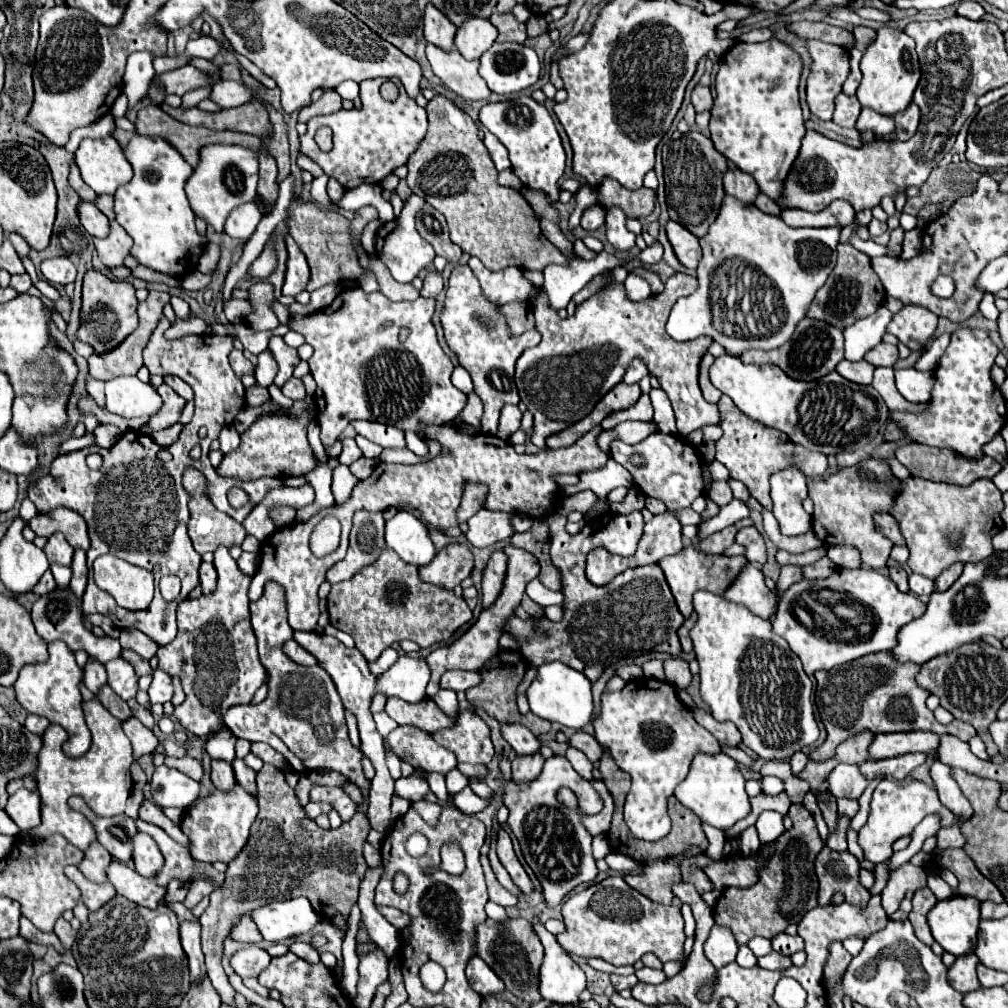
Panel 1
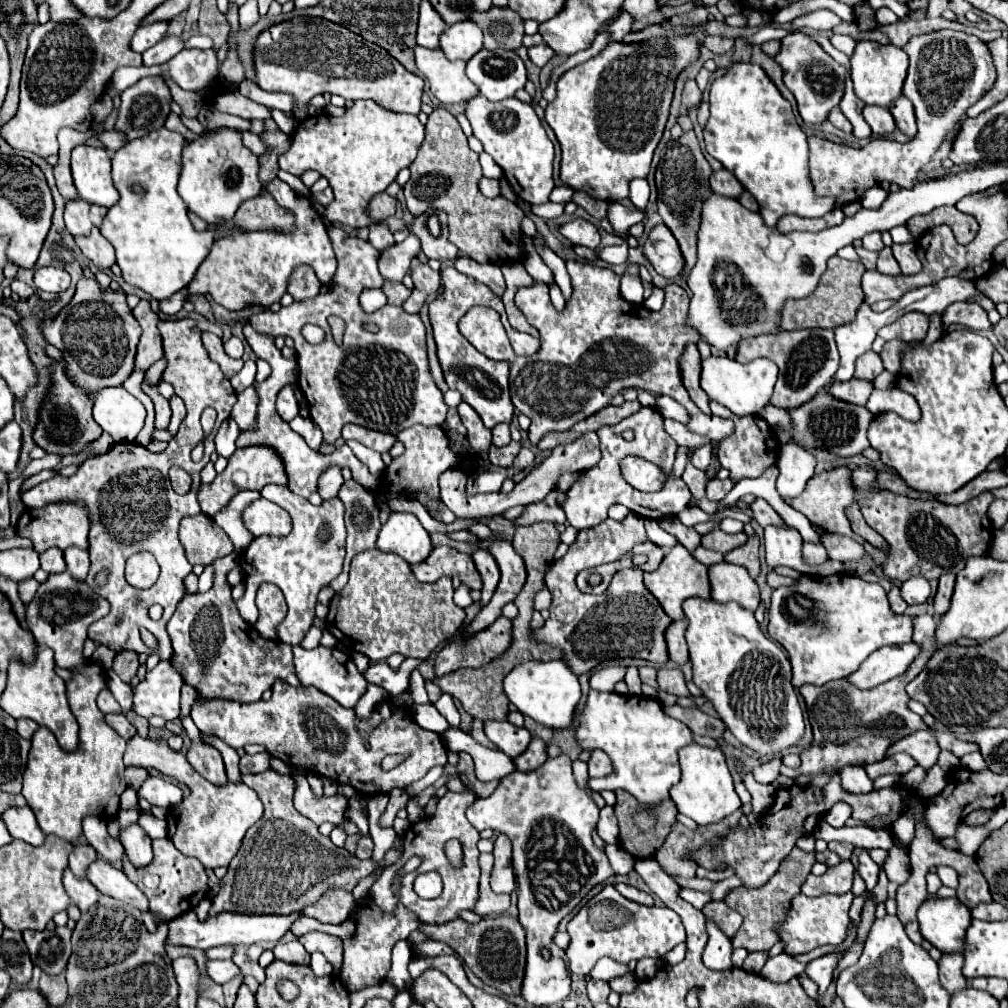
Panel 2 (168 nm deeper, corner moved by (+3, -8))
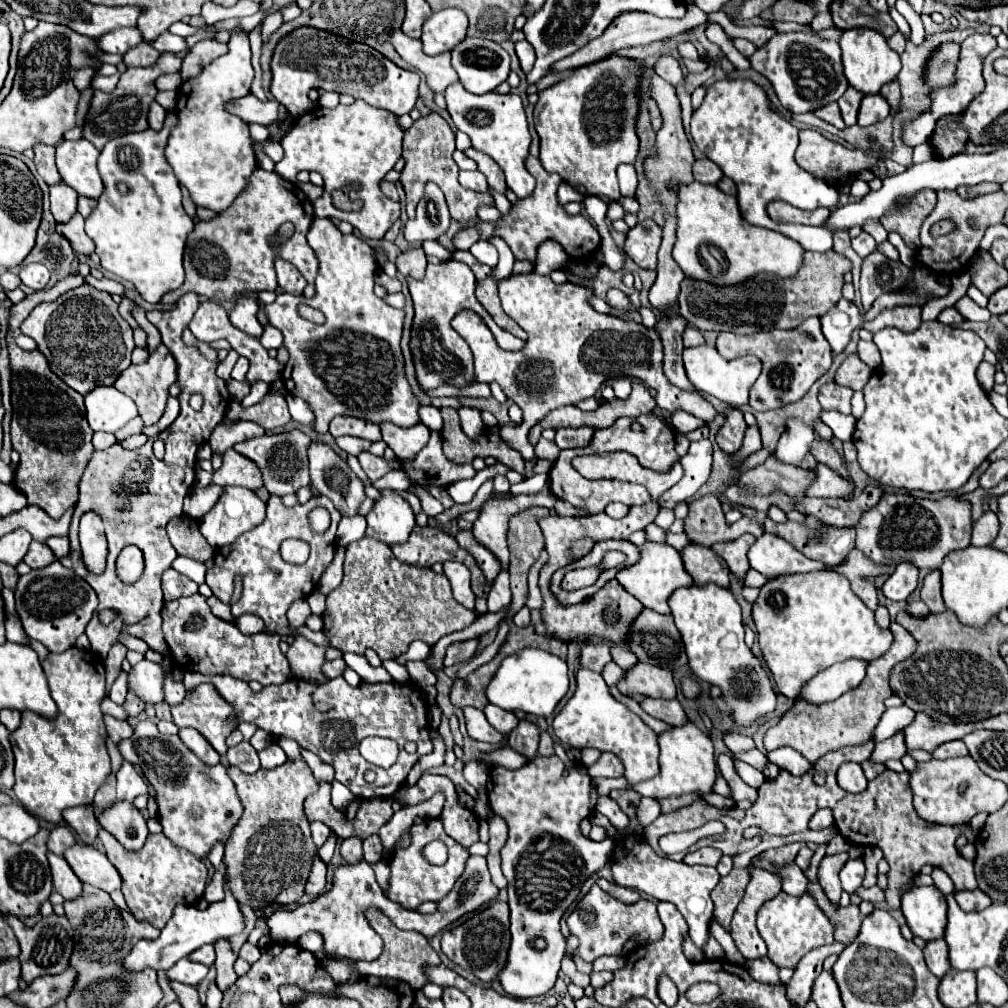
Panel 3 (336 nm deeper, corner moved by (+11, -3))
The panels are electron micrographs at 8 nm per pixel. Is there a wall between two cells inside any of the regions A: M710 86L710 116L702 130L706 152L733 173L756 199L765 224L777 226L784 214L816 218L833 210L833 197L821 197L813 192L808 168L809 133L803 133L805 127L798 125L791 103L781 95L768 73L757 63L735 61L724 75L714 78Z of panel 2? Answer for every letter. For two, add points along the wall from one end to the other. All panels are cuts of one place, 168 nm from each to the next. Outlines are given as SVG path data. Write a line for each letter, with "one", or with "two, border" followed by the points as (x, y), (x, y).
A: one

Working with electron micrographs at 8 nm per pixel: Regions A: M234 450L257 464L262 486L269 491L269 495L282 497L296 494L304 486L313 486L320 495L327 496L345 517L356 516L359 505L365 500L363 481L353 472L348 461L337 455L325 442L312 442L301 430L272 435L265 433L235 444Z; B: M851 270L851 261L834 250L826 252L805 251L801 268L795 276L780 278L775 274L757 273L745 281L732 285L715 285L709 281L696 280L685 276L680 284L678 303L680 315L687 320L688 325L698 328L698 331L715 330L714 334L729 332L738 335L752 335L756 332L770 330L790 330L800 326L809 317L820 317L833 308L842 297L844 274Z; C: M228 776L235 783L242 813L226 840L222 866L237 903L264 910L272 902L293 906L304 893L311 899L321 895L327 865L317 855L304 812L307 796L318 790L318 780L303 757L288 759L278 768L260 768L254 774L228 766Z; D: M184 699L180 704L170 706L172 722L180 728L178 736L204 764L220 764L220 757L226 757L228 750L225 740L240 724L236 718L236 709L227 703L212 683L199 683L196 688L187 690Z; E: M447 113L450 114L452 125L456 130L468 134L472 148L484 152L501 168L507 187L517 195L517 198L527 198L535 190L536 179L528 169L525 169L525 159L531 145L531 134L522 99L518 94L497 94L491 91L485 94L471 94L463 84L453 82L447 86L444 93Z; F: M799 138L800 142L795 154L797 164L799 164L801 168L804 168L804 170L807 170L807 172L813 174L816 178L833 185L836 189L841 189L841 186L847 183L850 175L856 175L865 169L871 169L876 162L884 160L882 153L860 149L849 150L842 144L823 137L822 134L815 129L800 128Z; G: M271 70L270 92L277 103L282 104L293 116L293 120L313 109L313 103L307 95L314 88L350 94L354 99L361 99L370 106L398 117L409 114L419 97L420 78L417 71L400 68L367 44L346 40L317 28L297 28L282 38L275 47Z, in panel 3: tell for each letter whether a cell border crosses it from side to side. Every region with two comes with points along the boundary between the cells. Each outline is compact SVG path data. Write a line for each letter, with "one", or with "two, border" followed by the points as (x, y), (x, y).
A: two, border (311, 442), (307, 447), (310, 485)
B: one
C: two, border (316, 855), (310, 863), (310, 870), (305, 882), (305, 892)
D: two, border (180, 729), (188, 726), (196, 729), (220, 756)
E: one
F: one
G: one

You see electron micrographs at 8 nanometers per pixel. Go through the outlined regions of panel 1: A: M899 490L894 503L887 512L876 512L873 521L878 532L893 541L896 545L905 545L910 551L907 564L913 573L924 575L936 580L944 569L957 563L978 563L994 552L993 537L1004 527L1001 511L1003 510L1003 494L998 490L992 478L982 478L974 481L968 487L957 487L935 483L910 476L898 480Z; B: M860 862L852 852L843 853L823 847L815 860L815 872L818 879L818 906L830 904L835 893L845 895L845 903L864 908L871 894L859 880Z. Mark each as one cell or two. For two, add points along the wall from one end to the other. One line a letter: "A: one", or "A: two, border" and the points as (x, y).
A: two, border (886, 512), (897, 523), (905, 544)
B: one

